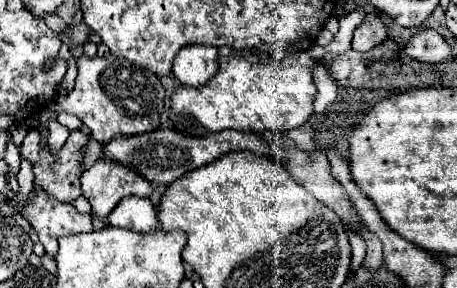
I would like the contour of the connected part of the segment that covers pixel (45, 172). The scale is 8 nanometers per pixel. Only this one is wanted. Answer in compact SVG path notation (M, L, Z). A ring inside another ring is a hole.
M30 129L28 135L24 137L24 143L22 143L22 151L20 153L22 153L22 157L26 157L26 159L30 159L34 163L34 175L36 175L36 183L38 185L42 185L58 201L72 203L76 197L82 195L82 189L80 189L80 173L82 173L80 161L82 161L82 149L84 149L86 141L88 141L88 137L82 135L80 131L70 131L70 137L68 137L68 141L62 147L60 157L56 159L42 145L42 139L40 139L38 129Z

